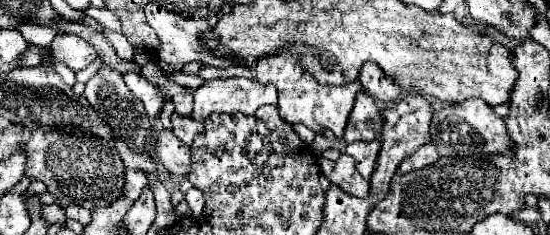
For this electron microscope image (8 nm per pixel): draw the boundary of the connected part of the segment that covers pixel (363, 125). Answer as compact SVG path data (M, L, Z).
M359 91L355 99L355 107L349 113L349 121L345 127L345 135L343 135L345 143L373 141L379 137L381 125L383 125L383 117L379 105L369 93Z

